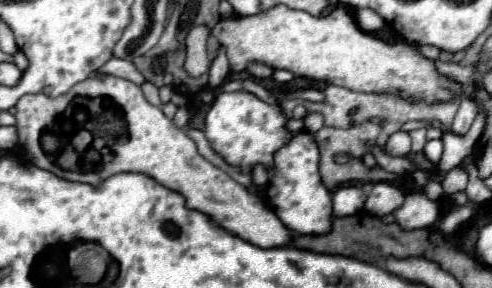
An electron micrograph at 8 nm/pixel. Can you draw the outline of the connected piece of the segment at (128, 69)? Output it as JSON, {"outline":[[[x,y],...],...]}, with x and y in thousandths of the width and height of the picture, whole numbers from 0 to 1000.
{"outline":[[[244,201],[220,208],[220,222],[211,222],[211,236],[203,236],[203,250],[228,257],[228,264],[240,264],[240,271],[252,271],[252,278],[264,278],[264,285],[272,285],[276,299],[289,299],[289,292],[297,285],[293,264],[280,250],[280,236],[276,236],[268,215],[244,208]]]}

